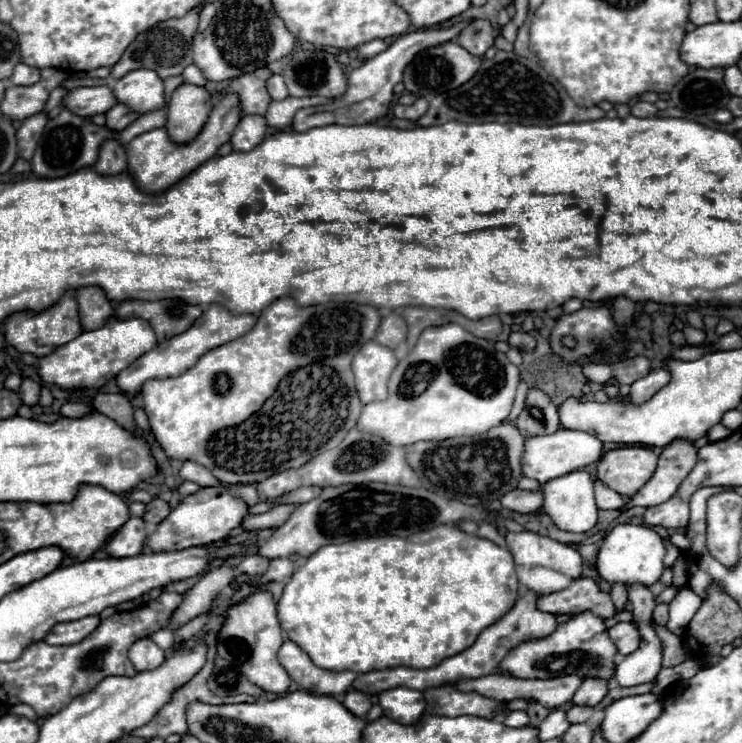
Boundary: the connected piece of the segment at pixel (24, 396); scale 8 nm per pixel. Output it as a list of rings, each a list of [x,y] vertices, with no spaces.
[[[23,379],[23,383],[21,383],[21,387],[19,387],[19,397],[21,397],[21,401],[25,403],[25,405],[37,405],[39,403],[39,389],[41,389],[41,385],[37,383],[37,381],[33,381],[33,379]]]

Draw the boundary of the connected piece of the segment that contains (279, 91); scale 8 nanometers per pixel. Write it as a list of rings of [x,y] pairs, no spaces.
[[[271,75],[269,79],[267,79],[267,91],[269,91],[269,95],[275,99],[275,101],[279,101],[279,99],[285,99],[289,93],[287,93],[287,89],[285,89],[285,81],[283,81],[283,77],[281,75]]]

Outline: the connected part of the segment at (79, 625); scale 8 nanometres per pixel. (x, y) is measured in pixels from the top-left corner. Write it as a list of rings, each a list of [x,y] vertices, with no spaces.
[[[97,615],[83,617],[81,621],[67,621],[67,623],[55,625],[49,631],[49,637],[45,637],[45,643],[49,643],[49,645],[71,645],[71,643],[77,643],[83,637],[87,637],[91,631],[95,631],[97,625],[99,625],[99,617]]]

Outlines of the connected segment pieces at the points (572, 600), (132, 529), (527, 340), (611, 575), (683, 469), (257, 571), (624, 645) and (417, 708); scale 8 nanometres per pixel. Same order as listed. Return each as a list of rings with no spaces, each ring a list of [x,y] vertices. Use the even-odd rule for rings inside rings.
[[[589,577],[577,579],[571,587],[563,589],[563,591],[539,597],[537,607],[541,611],[553,613],[553,615],[561,615],[561,613],[577,615],[583,611],[593,611],[601,619],[609,619],[615,613],[611,595],[601,591],[597,581],[593,581]]]
[[[131,517],[105,545],[109,557],[133,557],[143,553],[147,539],[145,521],[141,517]]]
[[[519,331],[519,333],[509,335],[509,345],[517,347],[519,351],[533,351],[535,349],[535,339],[529,333]]]
[[[631,523],[615,525],[613,531],[605,537],[603,547],[599,549],[599,555],[597,555],[597,571],[609,583],[621,581],[625,585],[631,585],[631,583],[653,585],[661,577],[661,573],[665,569],[663,557],[665,557],[663,539],[651,527],[631,525]]]
[[[687,439],[671,441],[659,455],[659,463],[653,477],[631,497],[629,503],[621,507],[621,511],[627,511],[637,505],[653,507],[665,503],[667,499],[671,499],[681,481],[695,467],[695,463],[697,463],[697,449],[691,441]]]
[[[249,555],[237,569],[241,573],[249,573],[249,575],[261,575],[265,573],[269,567],[269,559],[265,557],[259,557],[259,555]]]
[[[617,623],[615,627],[609,629],[609,637],[611,637],[611,641],[615,643],[615,647],[621,655],[633,653],[639,647],[639,641],[641,641],[637,627],[631,625],[631,623]]]
[[[397,687],[385,693],[379,693],[379,705],[383,707],[385,717],[409,725],[409,723],[415,723],[423,715],[425,699],[421,691]]]

